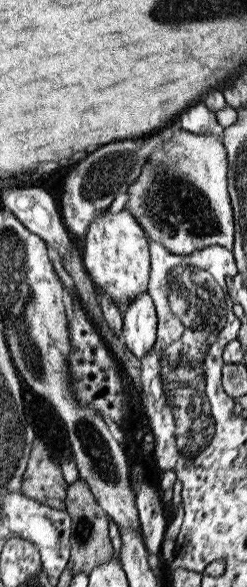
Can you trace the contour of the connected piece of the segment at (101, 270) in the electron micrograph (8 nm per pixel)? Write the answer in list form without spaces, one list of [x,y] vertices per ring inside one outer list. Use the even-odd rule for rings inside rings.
[[[124,208],[118,214],[110,214],[110,210],[100,210],[94,214],[86,230],[84,250],[82,250],[82,264],[84,270],[90,274],[96,288],[104,290],[112,296],[120,308],[124,308],[130,300],[134,300],[140,292],[148,290],[150,280],[150,250],[148,250],[148,236],[140,222]]]

